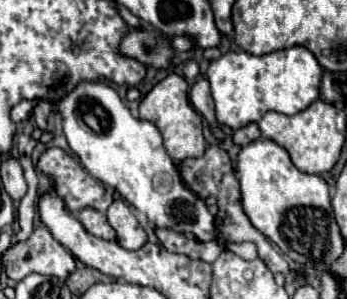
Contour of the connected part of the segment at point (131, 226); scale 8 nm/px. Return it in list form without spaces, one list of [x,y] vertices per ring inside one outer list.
[[[114,200],[106,212],[110,226],[116,230],[116,240],[126,250],[138,250],[146,244],[146,232],[138,224],[130,206],[124,200]]]

